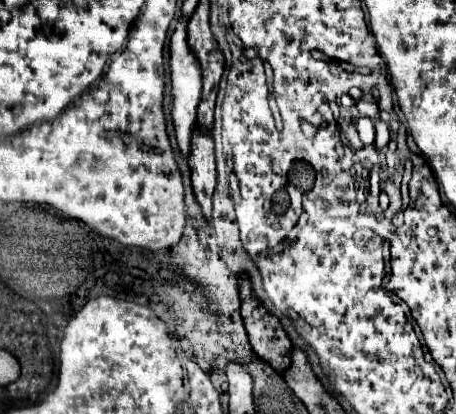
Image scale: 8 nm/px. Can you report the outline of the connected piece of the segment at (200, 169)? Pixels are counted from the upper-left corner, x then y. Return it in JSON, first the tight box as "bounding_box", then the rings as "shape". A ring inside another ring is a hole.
{"bounding_box":[189,129,215,221],"shape":[[[195,129],[191,139],[191,155],[189,155],[189,167],[191,167],[191,183],[197,203],[203,209],[203,215],[207,221],[211,221],[211,195],[215,189],[215,155],[213,155],[213,139],[211,135]]]}

